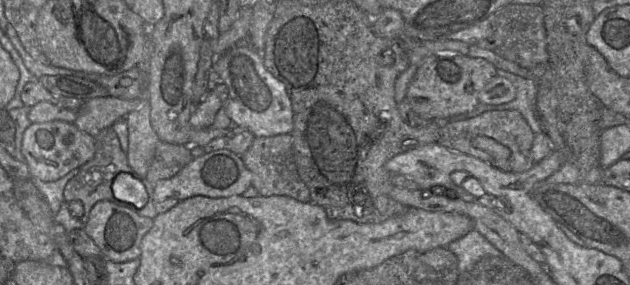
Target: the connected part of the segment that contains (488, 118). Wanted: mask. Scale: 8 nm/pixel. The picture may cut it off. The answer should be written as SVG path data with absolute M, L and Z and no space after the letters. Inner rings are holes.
M491 110L469 119L444 121L441 123L438 144L452 151L473 156L494 166L495 160L488 153L472 145L472 140L478 136L492 138L510 149L511 156L508 160L508 171L522 173L529 171L535 165L531 154L535 134L519 111Z

